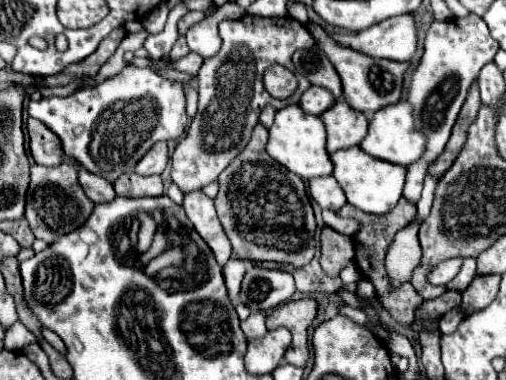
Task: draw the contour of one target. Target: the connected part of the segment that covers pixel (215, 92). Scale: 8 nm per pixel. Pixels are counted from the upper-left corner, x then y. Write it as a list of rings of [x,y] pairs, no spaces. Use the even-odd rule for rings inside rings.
[[[242,16],[238,20],[224,20],[220,24],[222,50],[218,56],[204,60],[198,72],[198,112],[192,124],[172,154],[172,182],[184,192],[202,190],[206,184],[214,182],[218,174],[236,158],[238,152],[250,140],[252,128],[258,124],[258,116],[266,104],[274,108],[284,108],[296,104],[310,82],[298,76],[298,90],[286,100],[274,100],[264,90],[264,72],[272,64],[280,64],[294,72],[292,54],[300,48],[314,46],[310,30],[292,18],[258,18]]]

